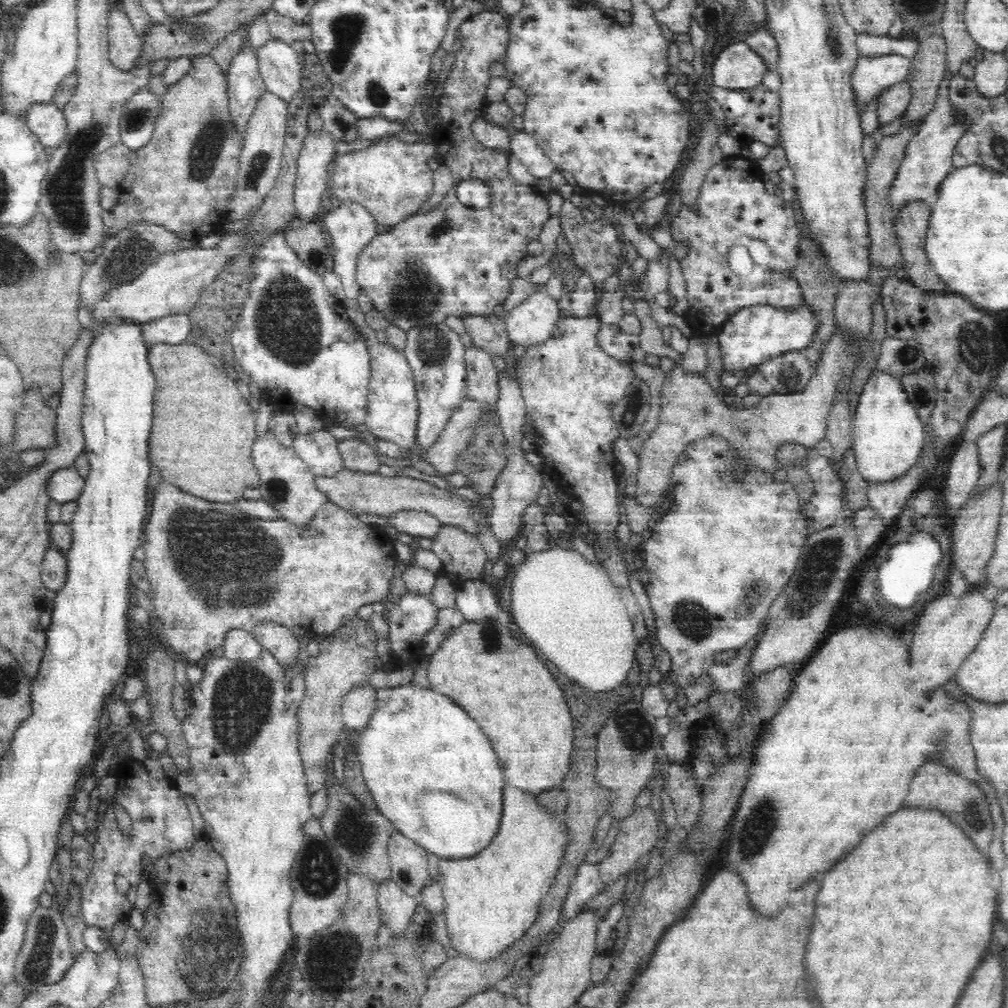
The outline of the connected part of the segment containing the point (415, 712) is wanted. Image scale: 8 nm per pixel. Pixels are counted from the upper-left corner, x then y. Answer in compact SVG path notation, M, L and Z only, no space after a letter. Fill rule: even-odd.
M414 682L394 687L386 686L377 688L377 705L366 723L366 726L359 731L357 740L357 755L359 756L363 777L370 792L377 802L377 810L382 813L387 820L390 820L396 830L403 836L414 840L422 846L428 853L436 854L441 859L468 858L476 855L482 848L485 848L492 840L494 832L498 831L498 818L502 812L502 798L500 798L500 788L504 784L504 776L500 772L500 764L496 762L496 754L488 742L488 736L480 730L480 726L472 720L472 716L462 710L454 699L442 692L434 690L432 687L424 688Z

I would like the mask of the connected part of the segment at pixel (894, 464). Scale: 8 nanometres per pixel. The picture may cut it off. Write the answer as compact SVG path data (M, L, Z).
M879 368L870 372L858 396L856 412L851 417L851 440L860 473L870 481L897 478L914 464L922 448L922 421L900 377Z

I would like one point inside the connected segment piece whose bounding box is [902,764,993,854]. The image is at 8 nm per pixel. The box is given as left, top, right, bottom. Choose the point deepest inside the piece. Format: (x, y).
(933, 788)

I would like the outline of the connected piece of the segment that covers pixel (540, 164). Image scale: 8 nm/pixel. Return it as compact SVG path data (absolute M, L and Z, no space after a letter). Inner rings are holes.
M511 131L510 138L510 153L524 163L532 176L546 178L555 172L554 163L526 131Z

